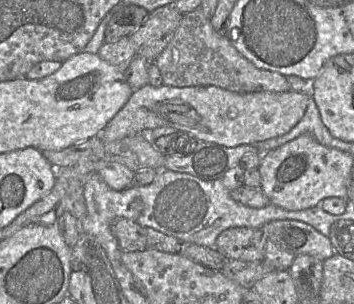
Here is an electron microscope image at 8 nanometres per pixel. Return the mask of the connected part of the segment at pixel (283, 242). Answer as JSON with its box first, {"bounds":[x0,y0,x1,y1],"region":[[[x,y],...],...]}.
{"bounds":[261,220,336,261],"region":[[[275,220],[261,230],[268,240],[294,256],[306,254],[324,261],[336,253],[327,236],[301,221]]]}

